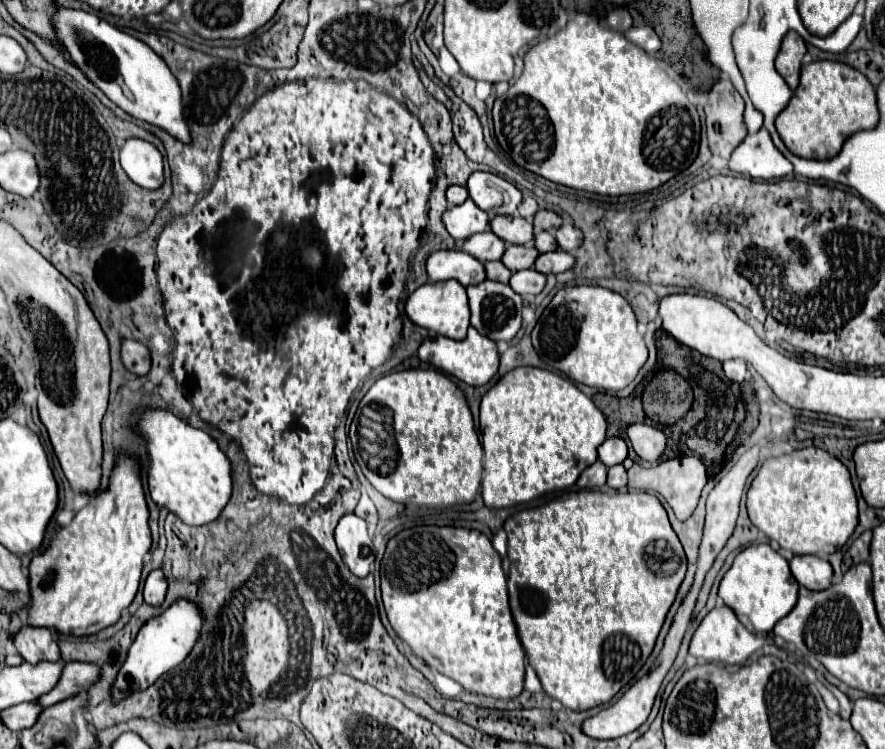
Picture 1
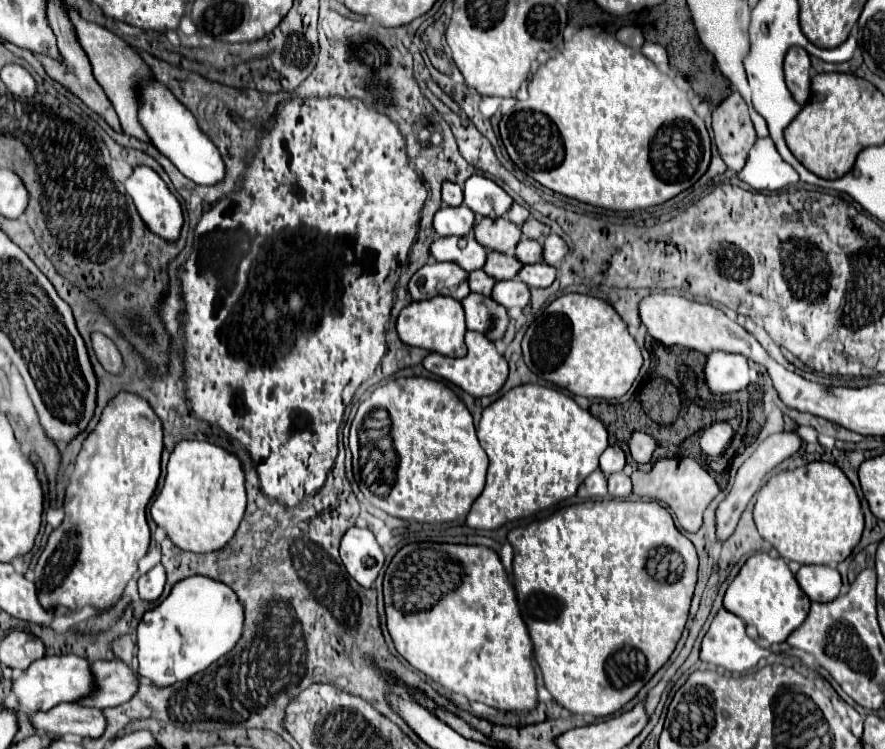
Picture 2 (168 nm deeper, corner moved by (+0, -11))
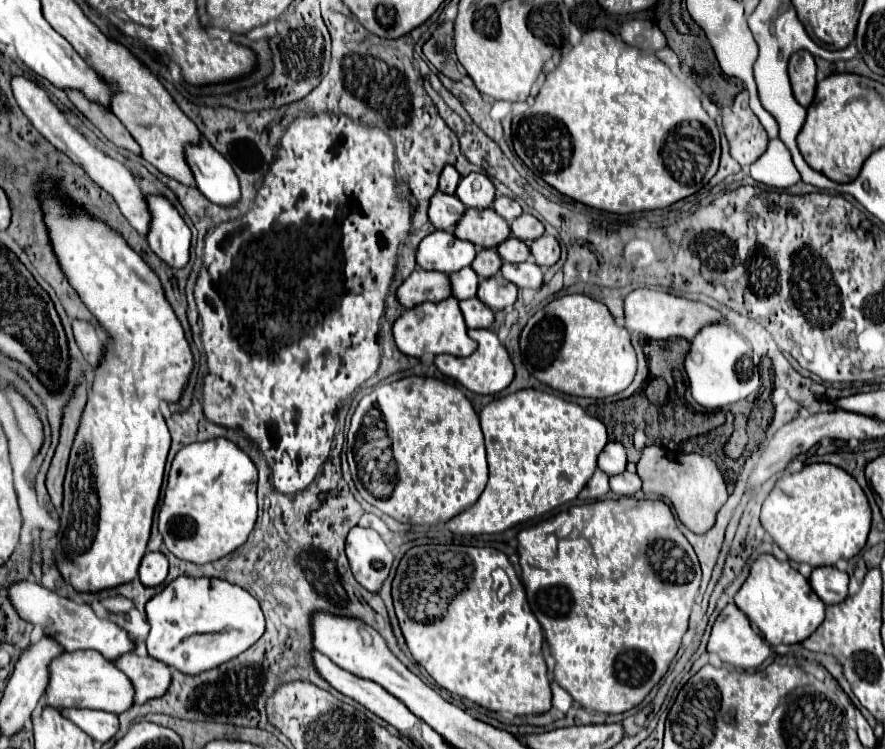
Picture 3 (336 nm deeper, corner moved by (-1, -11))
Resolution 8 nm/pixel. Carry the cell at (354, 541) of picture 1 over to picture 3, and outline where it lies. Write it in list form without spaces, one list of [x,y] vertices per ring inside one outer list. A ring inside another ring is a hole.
[[[354,526],[346,538],[346,556],[358,584],[370,592],[380,592],[390,574],[394,554],[372,528]]]

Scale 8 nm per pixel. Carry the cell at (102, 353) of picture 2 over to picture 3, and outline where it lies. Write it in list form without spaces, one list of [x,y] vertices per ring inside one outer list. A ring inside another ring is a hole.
[[[74,318],[72,320],[72,334],[74,334],[74,340],[76,340],[84,360],[92,366],[98,366],[100,356],[104,354],[104,342],[96,336],[94,326],[86,320]]]

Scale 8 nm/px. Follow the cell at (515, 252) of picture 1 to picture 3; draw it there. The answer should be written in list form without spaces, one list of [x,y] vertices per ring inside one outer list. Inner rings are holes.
[[[480,250],[476,260],[472,262],[472,270],[476,270],[478,278],[490,278],[498,274],[500,266],[502,266],[502,260],[496,254],[496,250]]]

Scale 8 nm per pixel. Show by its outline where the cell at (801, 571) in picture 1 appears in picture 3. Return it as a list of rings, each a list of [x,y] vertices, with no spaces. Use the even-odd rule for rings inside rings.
[[[822,566],[814,568],[810,576],[812,590],[824,600],[826,604],[838,604],[848,596],[848,582],[850,576],[836,566]]]

